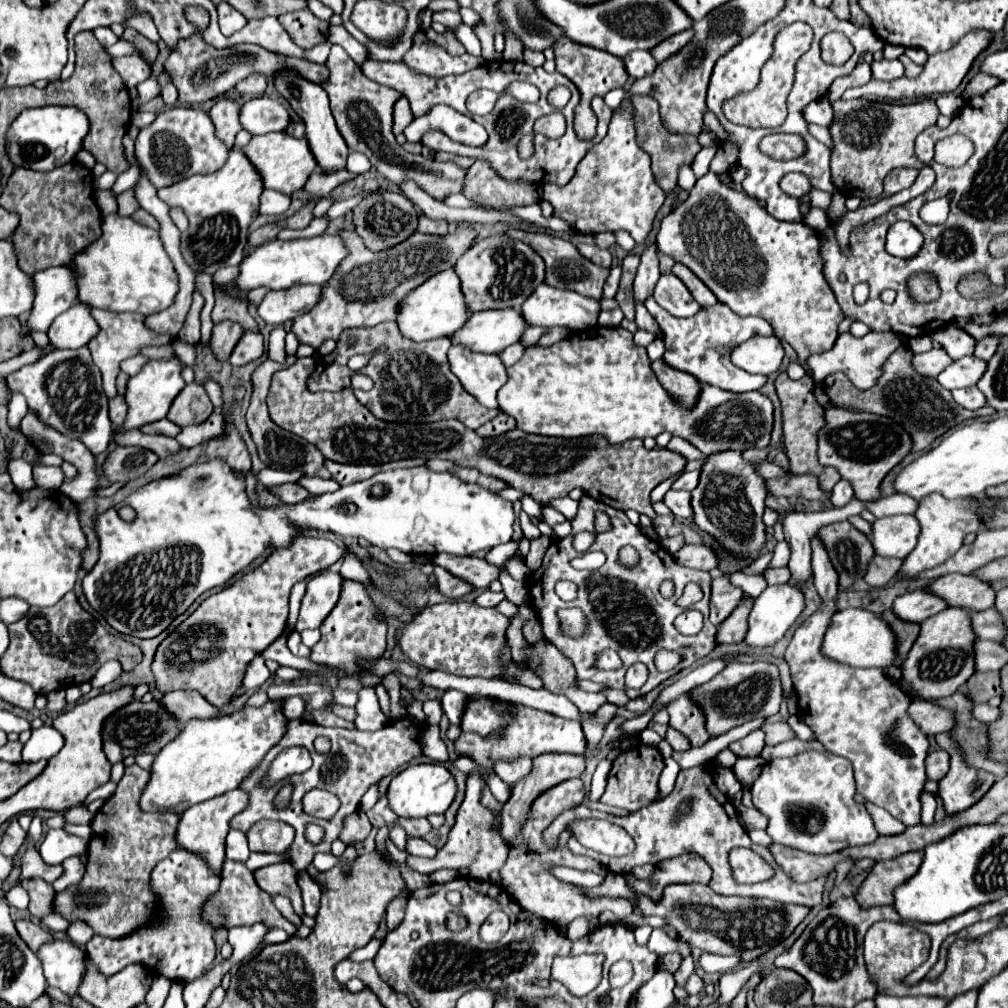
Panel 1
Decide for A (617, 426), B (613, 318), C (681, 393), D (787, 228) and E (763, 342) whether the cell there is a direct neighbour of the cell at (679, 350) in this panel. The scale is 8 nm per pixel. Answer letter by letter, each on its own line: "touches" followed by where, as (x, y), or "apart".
A: touches (727, 389)
B: apart
C: touches (680, 369)
D: touches (748, 315)
E: touches (742, 367)

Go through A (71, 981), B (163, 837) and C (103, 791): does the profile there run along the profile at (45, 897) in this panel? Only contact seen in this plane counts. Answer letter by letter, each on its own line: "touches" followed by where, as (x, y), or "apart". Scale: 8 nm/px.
A: apart
B: touches (53, 902)
C: apart

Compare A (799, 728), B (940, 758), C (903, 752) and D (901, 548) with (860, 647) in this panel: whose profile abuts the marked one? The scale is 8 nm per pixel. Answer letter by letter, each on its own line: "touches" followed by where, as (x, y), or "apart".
A: apart
B: apart
C: touches (838, 661)
D: apart

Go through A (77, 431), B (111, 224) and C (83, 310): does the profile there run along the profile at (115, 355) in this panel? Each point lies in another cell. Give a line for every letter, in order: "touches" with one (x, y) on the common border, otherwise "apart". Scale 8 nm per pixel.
A: touches (99, 371)
B: touches (119, 311)
C: touches (97, 323)

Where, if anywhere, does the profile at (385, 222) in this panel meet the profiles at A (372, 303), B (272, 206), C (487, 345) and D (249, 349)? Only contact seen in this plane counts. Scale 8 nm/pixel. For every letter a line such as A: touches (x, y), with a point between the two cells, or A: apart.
A: touches (382, 249)
B: apart
C: apart
D: apart

